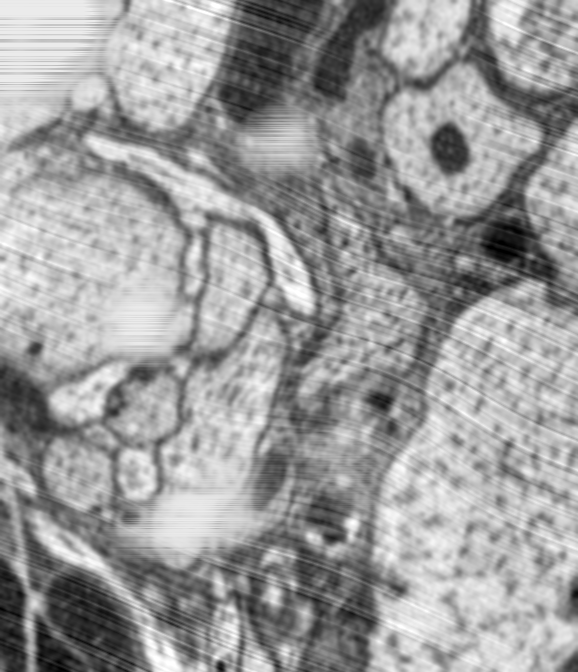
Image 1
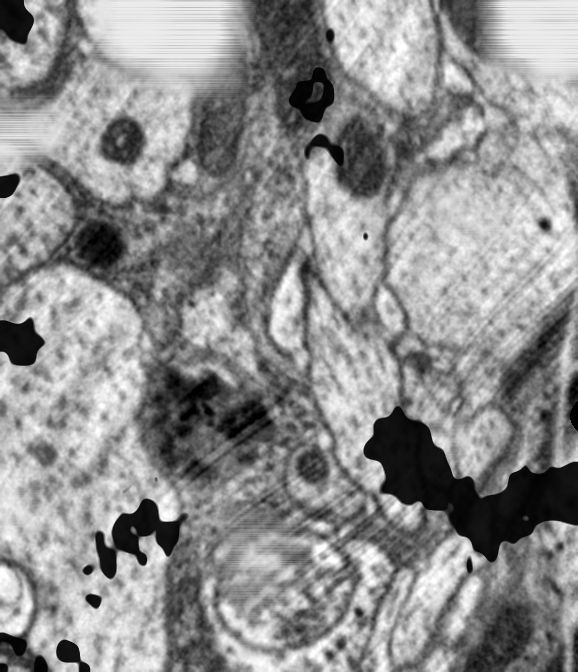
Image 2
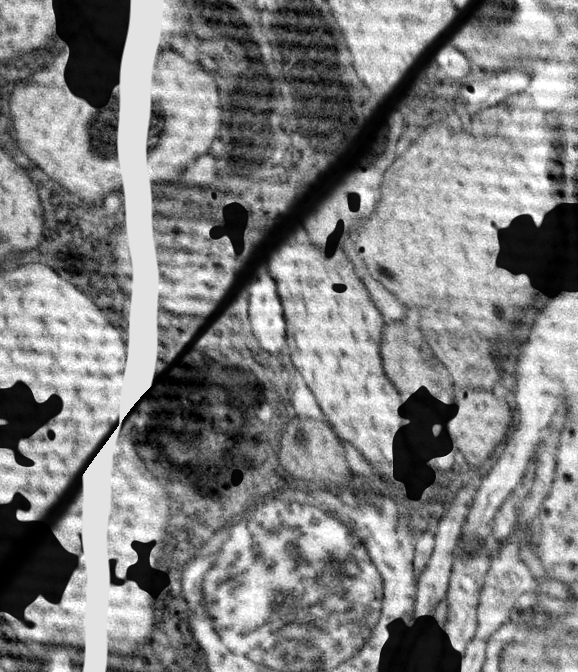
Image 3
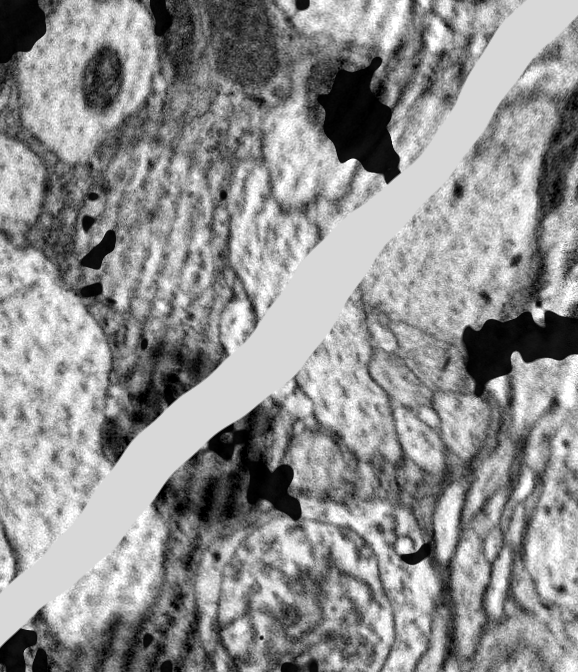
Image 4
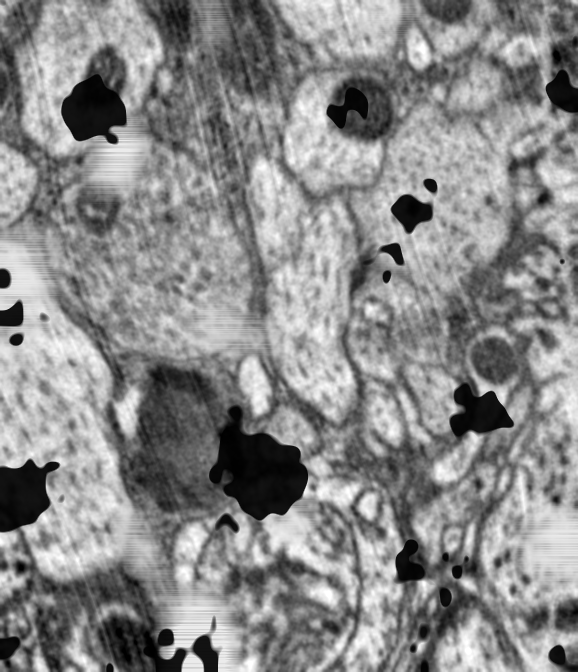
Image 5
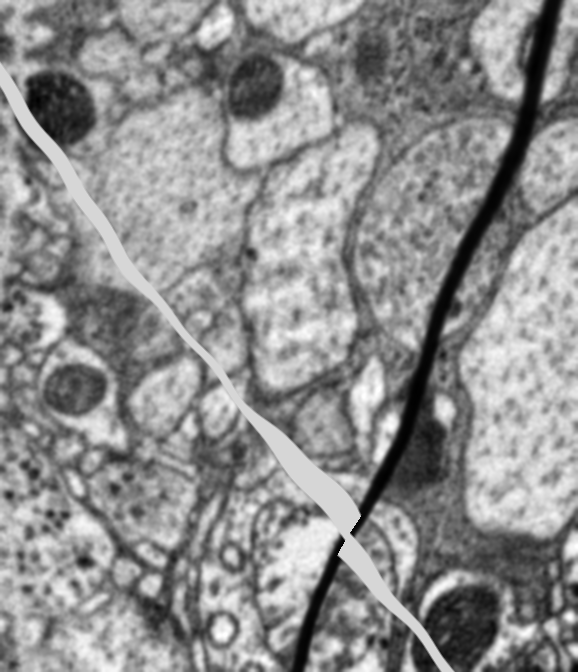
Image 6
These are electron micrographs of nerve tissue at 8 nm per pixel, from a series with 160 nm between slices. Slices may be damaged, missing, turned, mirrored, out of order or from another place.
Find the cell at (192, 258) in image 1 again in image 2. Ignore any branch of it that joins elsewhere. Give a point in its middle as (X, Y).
(388, 311)

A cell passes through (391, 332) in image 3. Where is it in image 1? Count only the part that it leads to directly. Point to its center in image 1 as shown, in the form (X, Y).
(147, 407)

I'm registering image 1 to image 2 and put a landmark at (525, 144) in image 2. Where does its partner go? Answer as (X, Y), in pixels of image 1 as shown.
(37, 140)

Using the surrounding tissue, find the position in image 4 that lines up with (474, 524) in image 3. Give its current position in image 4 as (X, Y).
(483, 539)

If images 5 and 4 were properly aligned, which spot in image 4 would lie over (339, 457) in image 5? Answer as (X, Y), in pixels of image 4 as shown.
(355, 468)

